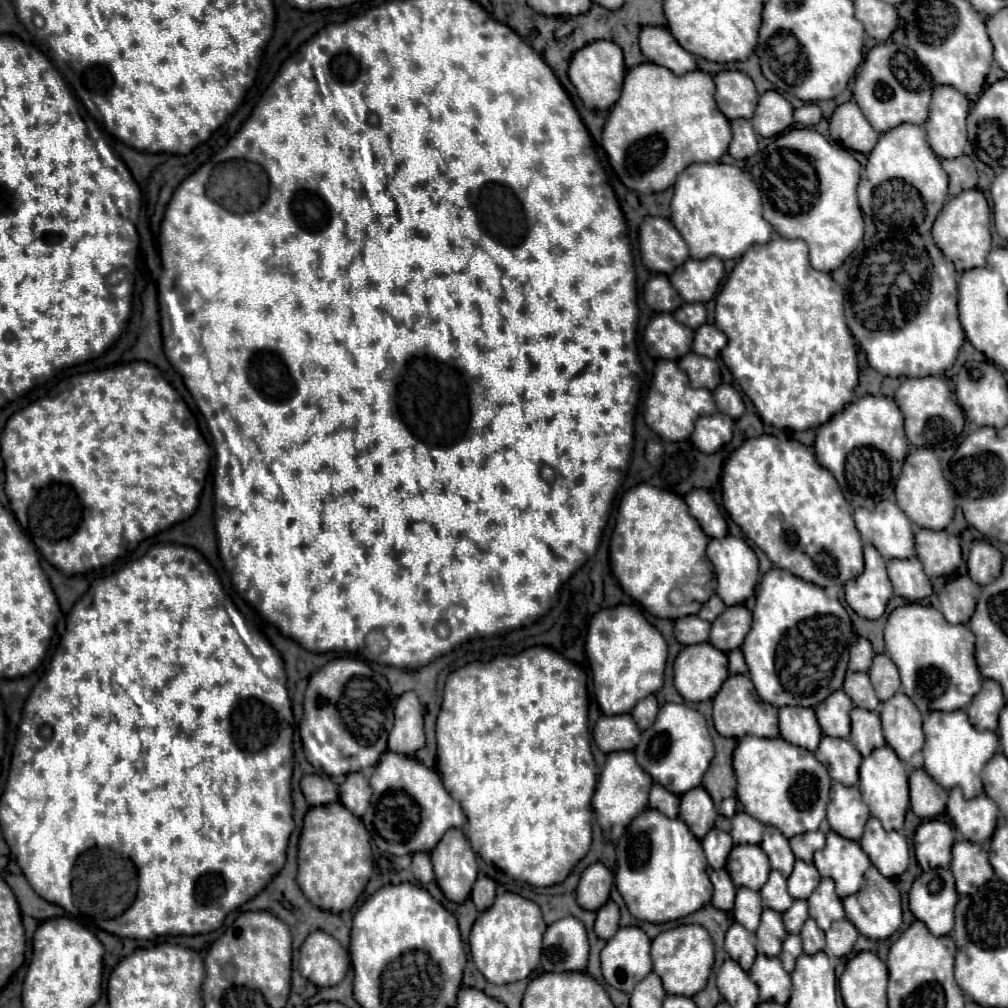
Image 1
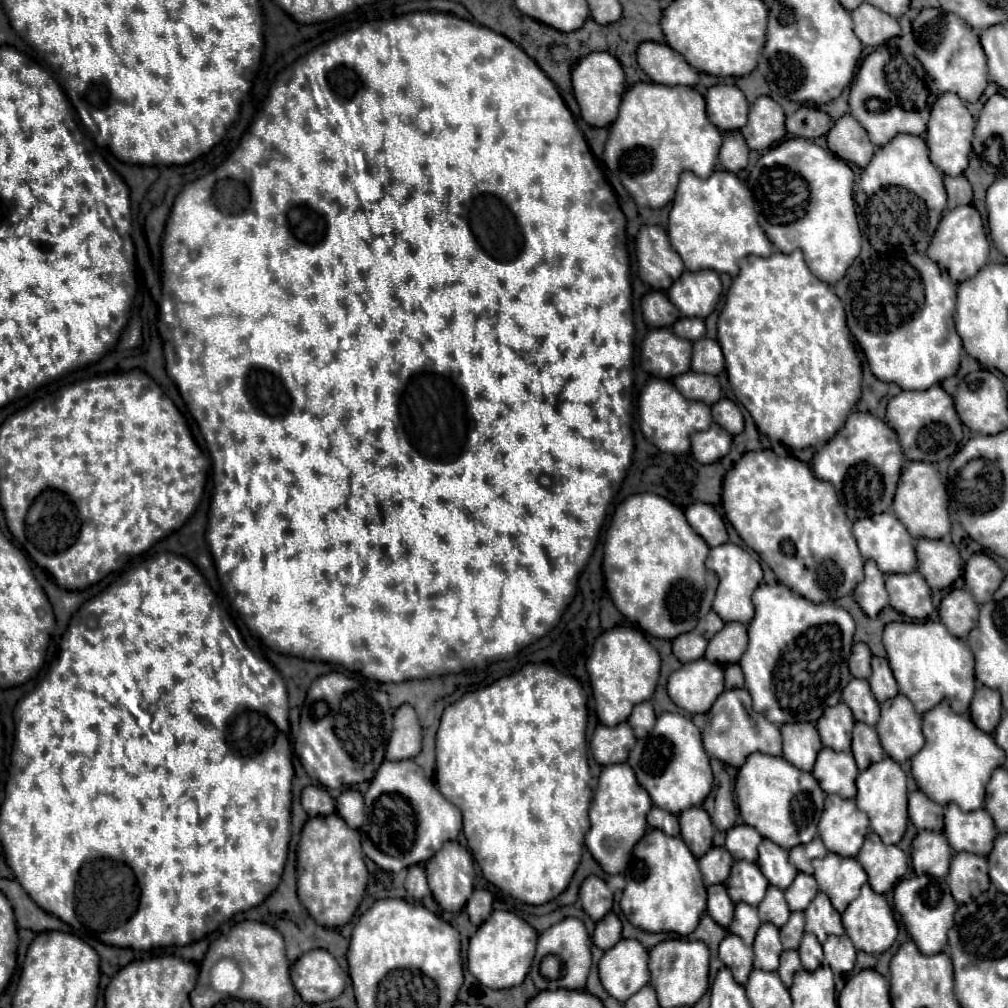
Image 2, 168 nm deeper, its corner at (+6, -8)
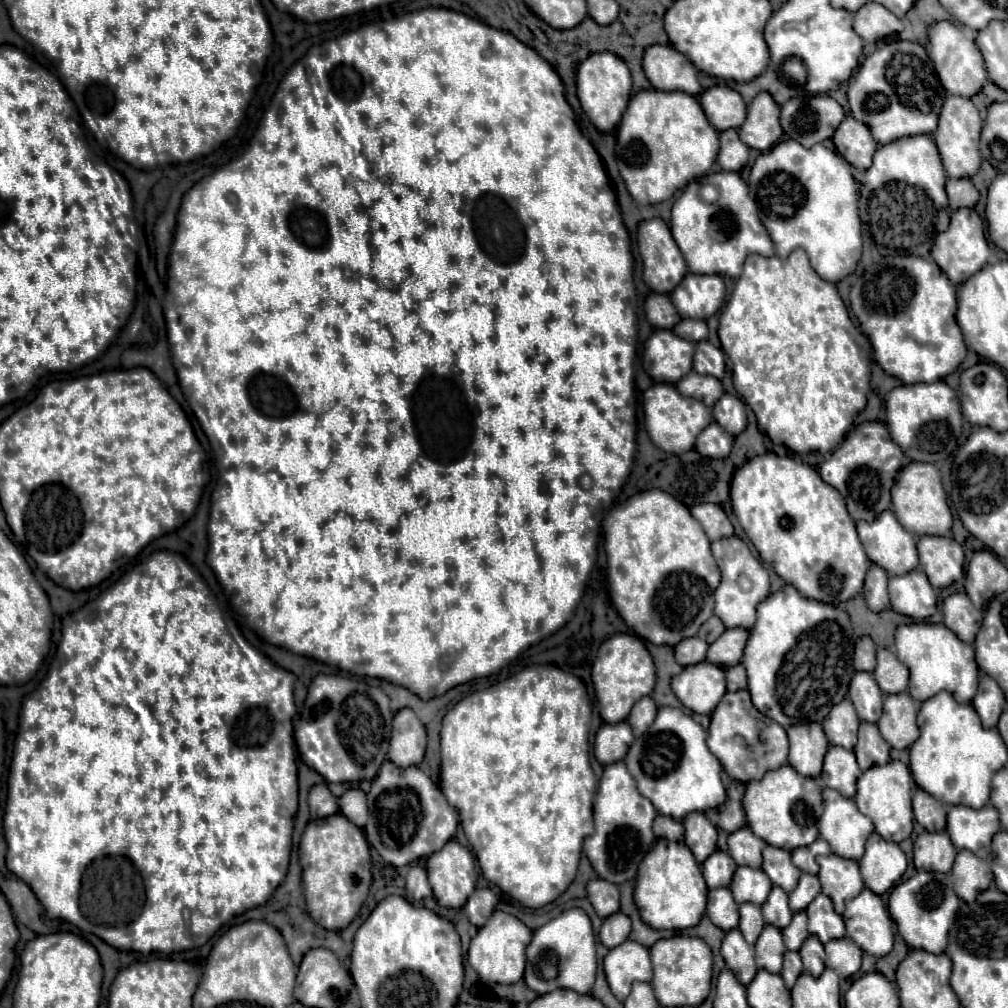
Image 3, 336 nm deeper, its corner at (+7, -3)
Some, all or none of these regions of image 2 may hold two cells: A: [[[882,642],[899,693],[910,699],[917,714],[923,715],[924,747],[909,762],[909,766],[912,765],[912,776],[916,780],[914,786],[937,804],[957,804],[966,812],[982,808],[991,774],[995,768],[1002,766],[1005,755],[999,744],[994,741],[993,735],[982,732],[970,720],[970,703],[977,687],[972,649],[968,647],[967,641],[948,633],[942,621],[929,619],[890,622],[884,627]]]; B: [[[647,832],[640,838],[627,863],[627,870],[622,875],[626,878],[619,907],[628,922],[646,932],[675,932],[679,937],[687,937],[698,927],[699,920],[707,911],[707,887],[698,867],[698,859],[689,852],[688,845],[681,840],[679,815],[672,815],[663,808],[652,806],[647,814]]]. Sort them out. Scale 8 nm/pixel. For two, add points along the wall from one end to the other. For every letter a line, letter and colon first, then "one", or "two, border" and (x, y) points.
A: two, border (968, 713), (958, 713), (942, 700), (922, 714)
B: two, border (649, 829), (656, 827), (669, 835), (678, 835)

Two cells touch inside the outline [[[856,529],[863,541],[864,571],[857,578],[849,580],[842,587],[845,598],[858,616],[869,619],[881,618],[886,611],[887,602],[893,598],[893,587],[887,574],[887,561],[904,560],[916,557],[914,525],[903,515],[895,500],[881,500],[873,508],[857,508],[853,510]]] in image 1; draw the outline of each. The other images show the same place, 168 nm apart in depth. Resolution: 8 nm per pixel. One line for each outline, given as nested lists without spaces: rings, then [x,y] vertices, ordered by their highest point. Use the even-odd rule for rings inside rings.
[[[881,500],[881,503],[876,503],[873,508],[857,508],[853,510],[853,519],[863,543],[874,546],[886,562],[916,557],[914,525],[903,515],[903,510],[895,500]]]
[[[870,544],[863,545],[864,571],[842,587],[845,598],[858,616],[881,618],[887,602],[893,598],[893,587],[887,574],[887,563],[880,552]]]

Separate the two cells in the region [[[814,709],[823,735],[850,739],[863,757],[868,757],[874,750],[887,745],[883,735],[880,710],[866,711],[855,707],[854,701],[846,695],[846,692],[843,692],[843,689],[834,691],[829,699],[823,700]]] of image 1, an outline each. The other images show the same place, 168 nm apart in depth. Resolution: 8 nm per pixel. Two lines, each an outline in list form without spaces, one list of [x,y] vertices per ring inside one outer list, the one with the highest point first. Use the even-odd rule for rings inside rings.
[[[843,689],[834,691],[829,699],[818,704],[814,709],[823,735],[849,739],[851,736],[850,713],[854,707],[854,701],[846,695],[846,692],[843,692]]]
[[[854,707],[850,713],[852,744],[863,757],[870,756],[871,752],[886,746],[883,735],[880,710],[866,711],[863,708]]]

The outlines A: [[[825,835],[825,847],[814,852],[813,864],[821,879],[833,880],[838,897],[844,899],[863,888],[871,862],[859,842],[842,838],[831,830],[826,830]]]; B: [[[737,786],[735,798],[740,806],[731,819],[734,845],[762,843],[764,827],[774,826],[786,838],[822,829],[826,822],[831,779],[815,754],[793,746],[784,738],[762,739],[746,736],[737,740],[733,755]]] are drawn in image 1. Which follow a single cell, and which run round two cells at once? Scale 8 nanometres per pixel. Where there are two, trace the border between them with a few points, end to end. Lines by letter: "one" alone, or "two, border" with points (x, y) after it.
A: one
B: two, border (740, 810), (745, 810), (764, 825)

